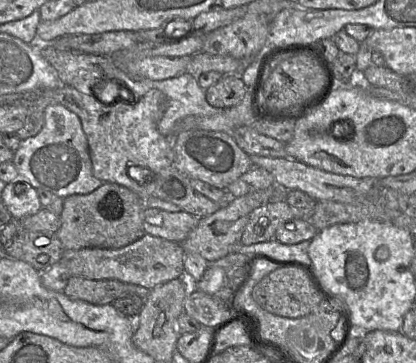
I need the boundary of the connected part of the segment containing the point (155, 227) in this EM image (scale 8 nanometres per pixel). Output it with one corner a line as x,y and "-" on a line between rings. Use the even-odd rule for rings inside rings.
146,208
144,211
144,231
148,235
181,243
196,228
200,218
187,213
167,212
157,208

